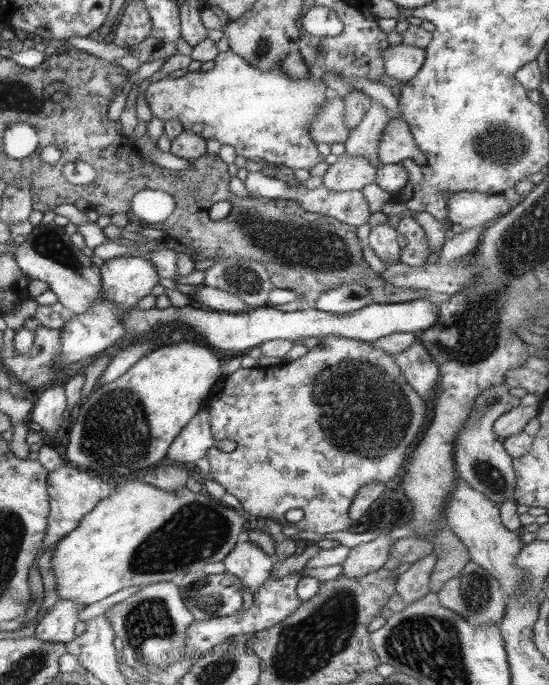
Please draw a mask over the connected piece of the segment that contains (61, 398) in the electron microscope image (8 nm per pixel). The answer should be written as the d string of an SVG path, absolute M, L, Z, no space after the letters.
M63 383L46 387L38 396L29 417L42 426L41 434L46 443L49 442L48 438L55 436L58 430L65 426L64 415L68 406Z

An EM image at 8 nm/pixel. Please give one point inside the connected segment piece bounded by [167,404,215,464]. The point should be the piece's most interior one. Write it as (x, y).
(196, 438)

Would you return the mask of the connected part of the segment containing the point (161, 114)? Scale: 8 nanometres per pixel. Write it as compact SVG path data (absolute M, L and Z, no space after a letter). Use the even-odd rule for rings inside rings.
M232 49L219 52L214 59L215 66L208 72L188 72L182 78L172 79L169 76L149 84L145 98L153 117L164 121L177 118L186 130L190 130L206 140L214 138L223 144L234 146L236 154L246 159L266 160L270 164L284 167L310 170L316 164L326 161L326 156L316 148L308 124L312 124L314 116L326 104L328 97L334 92L329 91L322 81L314 81L310 74L304 79L287 78L283 65L278 64L269 70L259 70Z

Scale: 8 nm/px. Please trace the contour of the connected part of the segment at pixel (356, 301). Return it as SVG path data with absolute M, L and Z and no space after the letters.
M360 283L347 284L318 296L314 308L330 314L346 314L373 303L370 292Z

